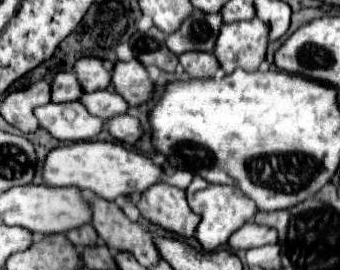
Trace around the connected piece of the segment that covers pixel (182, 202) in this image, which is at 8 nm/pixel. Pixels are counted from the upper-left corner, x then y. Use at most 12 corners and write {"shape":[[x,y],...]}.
{"shape":[[165,182],[145,190],[141,216],[181,238],[199,218],[185,192]]}

